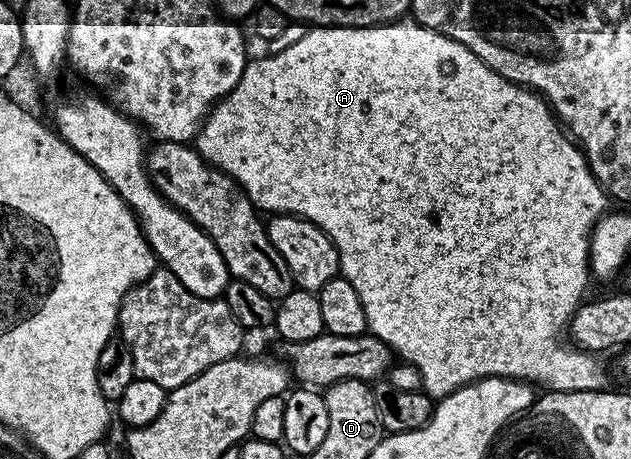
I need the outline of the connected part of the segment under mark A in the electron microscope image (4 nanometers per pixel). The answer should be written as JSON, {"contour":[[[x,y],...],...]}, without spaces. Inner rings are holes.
{"contour":[[[403,18],[395,20],[392,24],[377,24],[367,28],[311,27],[306,31],[300,42],[293,43],[288,49],[282,50],[274,56],[250,60],[247,63],[240,82],[224,99],[219,100],[210,109],[209,116],[203,120],[196,137],[196,147],[201,156],[211,166],[229,174],[246,191],[247,198],[251,200],[255,208],[266,214],[303,216],[305,220],[311,220],[316,226],[320,226],[320,230],[324,230],[324,234],[328,234],[328,238],[334,243],[338,251],[341,275],[345,276],[348,282],[352,282],[352,286],[356,286],[356,294],[360,294],[360,302],[364,302],[364,314],[366,315],[369,335],[388,345],[391,353],[398,355],[399,352],[402,355],[399,357],[404,358],[405,363],[414,364],[421,370],[422,386],[430,397],[441,398],[447,396],[455,392],[457,388],[462,388],[465,384],[473,384],[474,381],[483,380],[489,376],[506,376],[509,380],[524,380],[534,386],[543,384],[541,386],[543,389],[552,392],[601,392],[607,387],[606,372],[598,365],[599,357],[583,352],[581,348],[564,339],[564,333],[570,327],[570,320],[574,316],[575,310],[577,310],[579,304],[583,303],[584,297],[587,295],[587,293],[585,294],[586,279],[591,279],[592,276],[590,270],[590,232],[593,231],[596,221],[607,211],[607,194],[596,182],[585,154],[564,131],[557,116],[551,112],[549,104],[538,93],[530,91],[529,88],[523,88],[521,84],[514,84],[508,78],[496,74],[496,70],[492,70],[484,62],[480,62],[480,58],[476,58],[476,54],[472,54],[472,50],[468,50],[468,46],[464,46],[436,30],[425,28],[413,18]]]}

